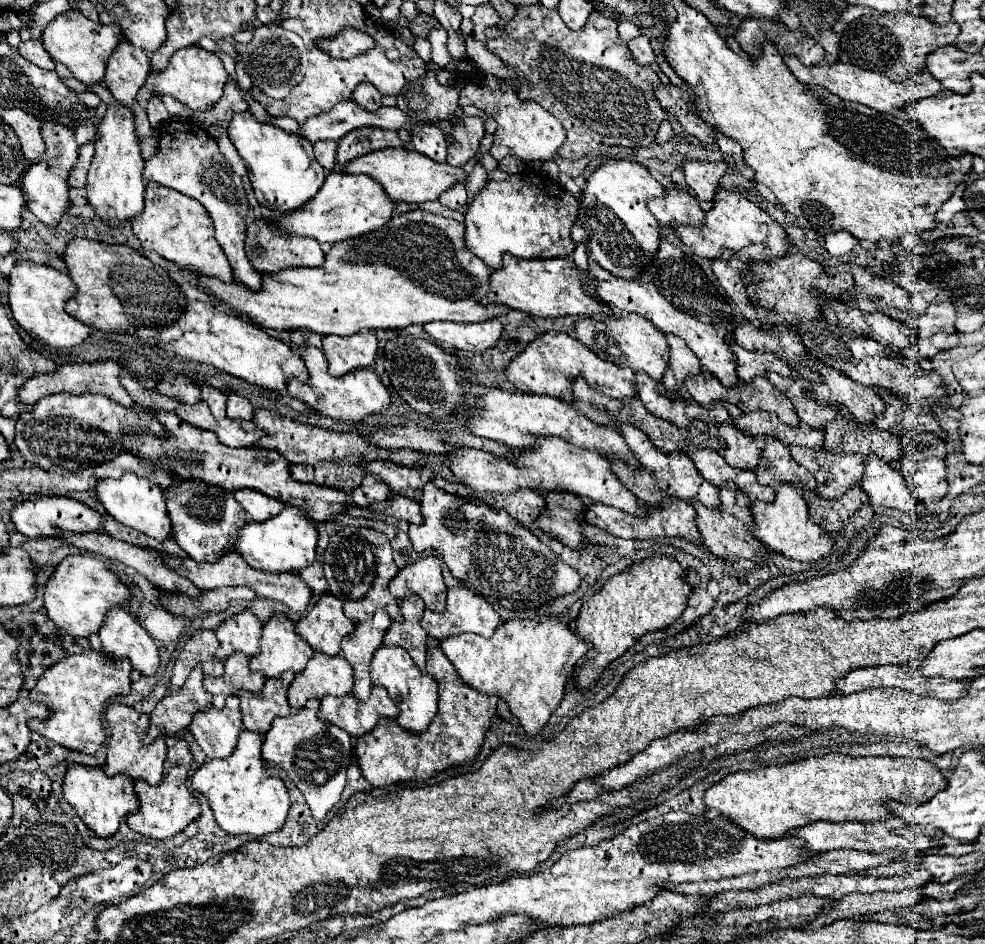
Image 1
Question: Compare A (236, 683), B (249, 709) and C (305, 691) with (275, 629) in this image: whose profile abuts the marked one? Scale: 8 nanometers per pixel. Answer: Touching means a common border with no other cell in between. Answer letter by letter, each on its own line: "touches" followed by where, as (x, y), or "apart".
A: touches (255, 670)
B: touches (282, 673)
C: touches (306, 664)

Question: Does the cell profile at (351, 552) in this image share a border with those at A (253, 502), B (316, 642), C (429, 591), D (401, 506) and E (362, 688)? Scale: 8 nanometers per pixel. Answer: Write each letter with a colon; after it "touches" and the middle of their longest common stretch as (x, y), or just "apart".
A: apart
B: touches (342, 606)
C: touches (388, 587)
D: apart
E: touches (374, 612)

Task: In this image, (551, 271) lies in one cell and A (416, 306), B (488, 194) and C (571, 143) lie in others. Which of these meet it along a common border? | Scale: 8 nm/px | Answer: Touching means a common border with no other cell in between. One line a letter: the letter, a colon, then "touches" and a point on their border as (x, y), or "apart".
A: touches (488, 290)
B: touches (528, 259)
C: apart

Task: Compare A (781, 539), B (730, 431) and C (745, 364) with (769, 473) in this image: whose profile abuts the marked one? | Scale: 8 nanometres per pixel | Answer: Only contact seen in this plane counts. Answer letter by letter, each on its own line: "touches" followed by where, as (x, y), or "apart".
A: touches (787, 482)
B: touches (761, 453)
C: apart

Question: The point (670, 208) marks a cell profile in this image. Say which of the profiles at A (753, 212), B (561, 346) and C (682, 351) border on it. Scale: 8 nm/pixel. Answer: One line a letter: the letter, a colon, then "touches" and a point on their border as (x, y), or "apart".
A: touches (691, 223)
B: apart
C: apart

